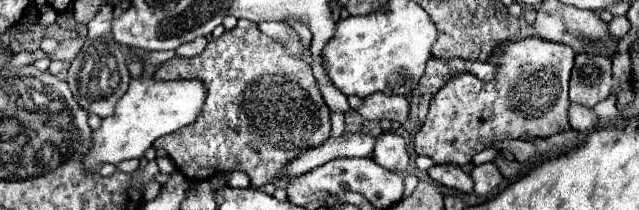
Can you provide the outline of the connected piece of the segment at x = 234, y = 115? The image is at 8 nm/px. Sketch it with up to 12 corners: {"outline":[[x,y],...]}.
{"outline":[[240,19],[154,79],[200,79],[160,137],[192,181],[252,187],[330,137],[312,67]]}

